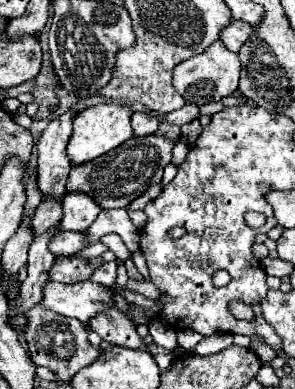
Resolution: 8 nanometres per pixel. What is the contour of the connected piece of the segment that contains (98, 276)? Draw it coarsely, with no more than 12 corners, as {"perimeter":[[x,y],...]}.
{"perimeter":[[104,262],[90,280],[114,286],[116,262]]}

